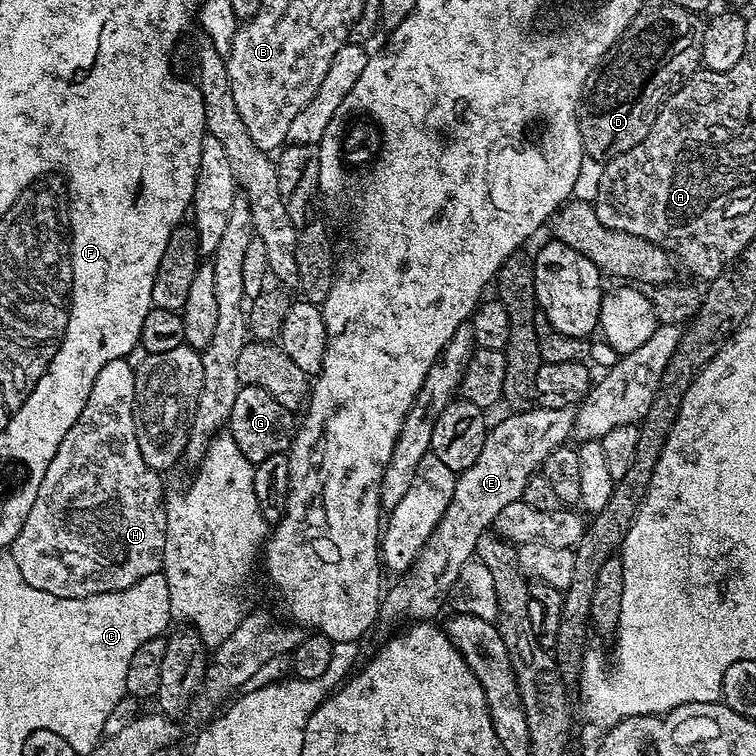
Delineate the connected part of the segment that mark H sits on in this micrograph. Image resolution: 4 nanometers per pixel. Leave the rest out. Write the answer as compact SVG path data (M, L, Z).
M127 359L106 362L102 370L98 370L98 378L94 378L94 386L90 386L90 398L86 398L86 406L82 406L82 414L78 414L78 422L70 426L66 438L62 438L62 446L58 446L58 454L50 458L50 466L46 466L46 474L42 478L42 486L38 486L38 498L34 498L34 506L30 506L30 514L26 514L26 522L22 530L18 530L18 538L14 538L10 554L14 562L18 562L18 570L34 590L46 590L46 594L54 594L58 598L82 598L94 594L106 594L126 590L134 586L142 578L161 571L164 563L164 547L166 546L166 487L161 473L156 472L142 458L142 450L138 450L136 437L136 399L134 398L134 378L136 369Z

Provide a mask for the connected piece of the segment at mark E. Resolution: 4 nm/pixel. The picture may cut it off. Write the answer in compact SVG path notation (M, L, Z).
M534 406L525 412L509 411L507 415L489 427L478 462L457 475L454 498L450 498L442 522L438 522L434 534L430 534L416 561L389 592L387 589L383 593L385 621L432 622L437 619L440 607L449 599L454 578L458 578L464 563L475 557L478 538L495 525L498 514L502 514L510 502L523 497L526 482L543 469L546 458L550 458L554 450L569 443L576 426L575 407Z

